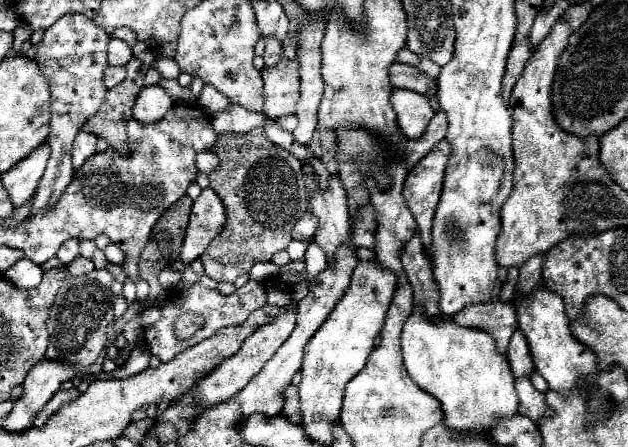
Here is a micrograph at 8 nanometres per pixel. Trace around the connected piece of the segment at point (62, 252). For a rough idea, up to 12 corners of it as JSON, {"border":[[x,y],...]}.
{"border":[[67,239],[57,251],[57,259],[69,265],[79,255],[79,241]]}

